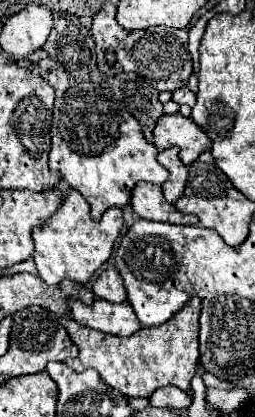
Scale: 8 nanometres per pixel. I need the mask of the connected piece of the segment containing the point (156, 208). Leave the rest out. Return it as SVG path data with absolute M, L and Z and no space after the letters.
M137 183L135 189L131 191L131 201L129 205L141 219L149 221L165 221L165 223L177 223L177 225L197 225L195 215L183 215L181 211L175 209L175 205L167 203L161 185L151 185L151 183Z

